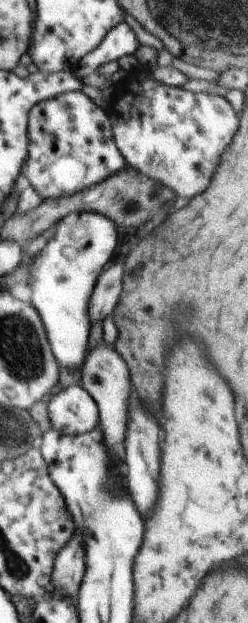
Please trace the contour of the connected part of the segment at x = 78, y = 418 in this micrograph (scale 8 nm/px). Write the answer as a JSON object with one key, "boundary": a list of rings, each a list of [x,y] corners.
{"boundary":[[[70,385],[47,400],[53,430],[64,435],[88,433],[100,424],[100,414],[93,397],[80,385]]]}

